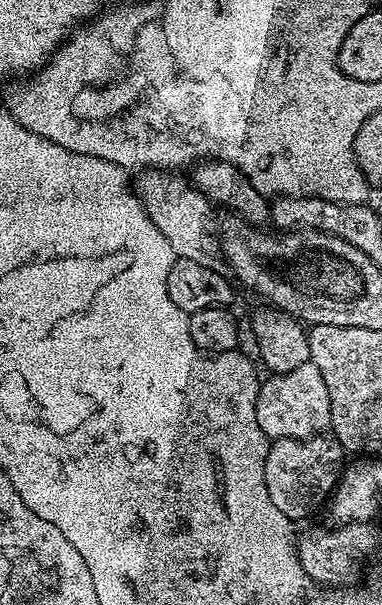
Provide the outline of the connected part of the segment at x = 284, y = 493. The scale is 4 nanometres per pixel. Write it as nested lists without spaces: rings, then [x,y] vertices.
[[[315,436],[305,440],[273,439],[266,447],[264,460],[264,480],[268,484],[268,496],[272,496],[272,504],[276,504],[276,508],[280,508],[280,512],[284,512],[288,519],[308,517],[333,494],[334,487],[342,479],[347,458],[346,451],[333,436]]]

